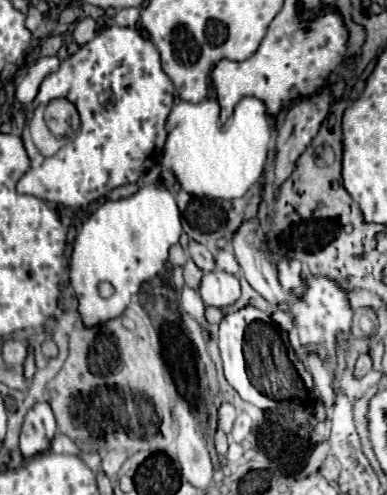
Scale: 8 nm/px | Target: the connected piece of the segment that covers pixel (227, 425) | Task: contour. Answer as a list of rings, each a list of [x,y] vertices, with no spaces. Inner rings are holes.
[[[222,403],[220,411],[218,411],[218,427],[224,433],[230,433],[232,431],[232,425],[234,425],[234,417],[236,417],[234,407],[230,403]]]

